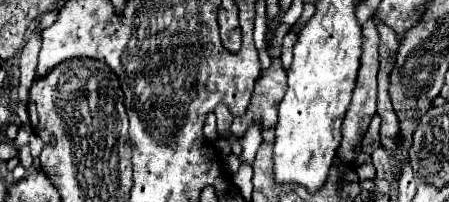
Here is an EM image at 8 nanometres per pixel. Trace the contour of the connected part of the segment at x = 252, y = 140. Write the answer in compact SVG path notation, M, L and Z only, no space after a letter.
M256 124L252 128L248 128L248 134L244 134L240 138L242 144L242 154L240 154L240 162L244 164L252 164L258 146L262 144L262 128L256 128Z

